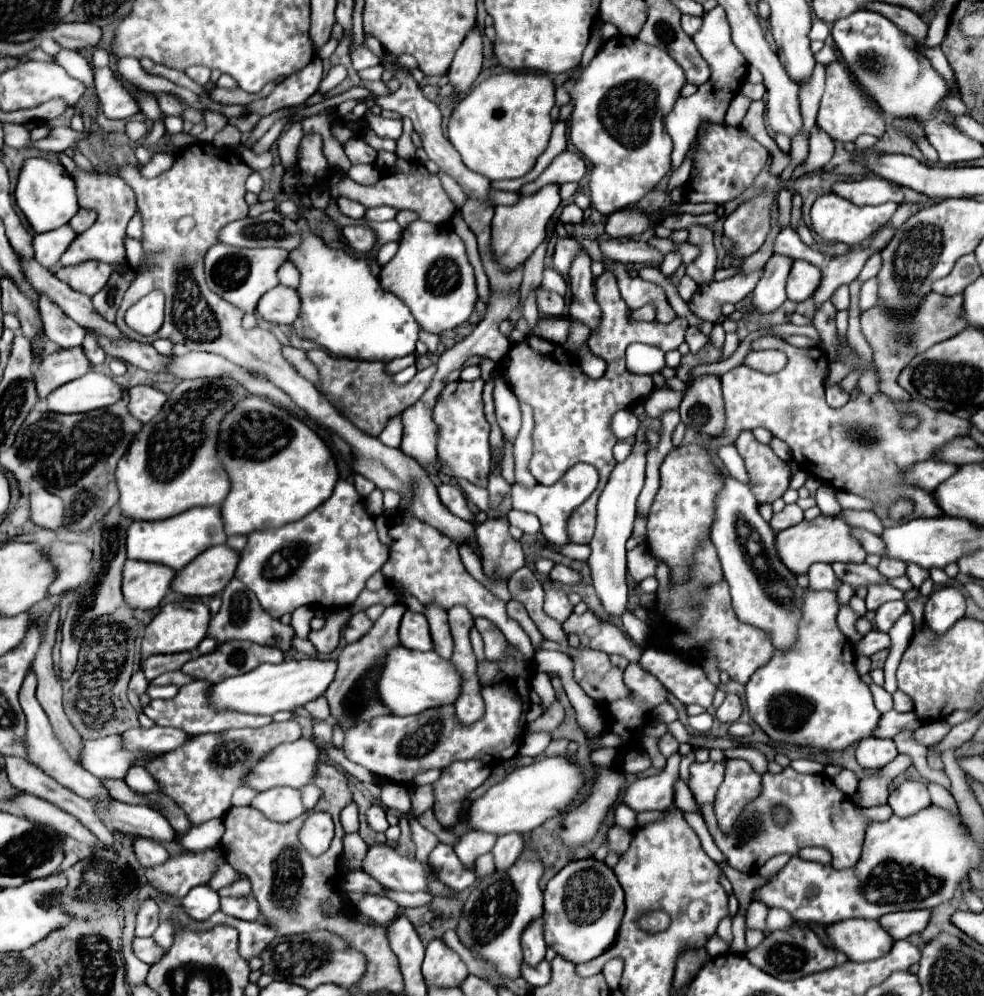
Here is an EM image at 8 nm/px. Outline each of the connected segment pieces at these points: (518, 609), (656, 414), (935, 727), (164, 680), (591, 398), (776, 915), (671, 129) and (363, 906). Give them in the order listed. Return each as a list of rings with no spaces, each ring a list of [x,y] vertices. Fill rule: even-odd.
[[[511,600],[511,602],[507,604],[507,614],[509,614],[513,620],[517,620],[517,622],[523,626],[523,630],[525,630],[525,632],[529,634],[529,638],[531,638],[531,644],[533,644],[533,648],[537,650],[545,638],[539,634],[537,626],[535,626],[535,624],[533,624],[533,620],[529,618],[527,610],[525,610],[525,608],[523,608],[519,602]]]
[[[655,388],[655,392],[647,398],[645,402],[645,412],[651,420],[661,420],[661,414],[665,414],[665,410],[679,410],[679,402],[683,400],[687,388],[683,392],[679,390],[671,390],[671,388]]]
[[[941,720],[941,722],[933,722],[933,724],[925,724],[925,726],[917,728],[915,738],[925,746],[933,746],[933,744],[939,744],[947,736],[949,730],[951,730],[951,726],[945,720]]]
[[[175,670],[175,672],[165,672],[165,674],[161,674],[161,678],[157,678],[157,680],[151,680],[149,686],[163,686],[163,684],[183,686],[183,684],[189,684],[189,682],[193,682],[193,678],[189,678],[189,676],[183,674],[181,670]]]
[[[603,272],[595,280],[595,298],[603,306],[603,318],[599,330],[591,334],[587,344],[595,355],[607,360],[607,372],[603,378],[593,380],[585,376],[579,364],[569,358],[561,346],[541,338],[525,338],[523,342],[511,346],[507,358],[499,366],[503,380],[511,386],[511,390],[527,404],[535,404],[535,454],[529,468],[535,480],[539,484],[551,486],[577,462],[593,464],[599,470],[597,490],[569,518],[569,538],[575,544],[591,542],[597,500],[609,480],[613,466],[617,464],[611,452],[617,442],[609,426],[613,414],[621,408],[627,408],[635,400],[645,400],[655,388],[651,376],[633,374],[625,368],[625,348],[633,342],[641,342],[661,350],[677,350],[687,330],[687,322],[683,318],[675,318],[669,324],[631,320],[631,308],[621,298],[617,280],[611,272]]]
[[[769,908],[769,916],[767,916],[767,926],[769,930],[781,930],[785,928],[785,924],[797,924],[793,918],[789,918],[789,914],[781,908]]]
[[[715,6],[711,12],[703,14],[703,26],[693,36],[693,42],[695,42],[697,50],[701,50],[703,58],[707,62],[713,62],[713,78],[711,78],[711,82],[699,86],[699,90],[693,96],[677,100],[673,110],[671,110],[671,114],[665,118],[665,128],[671,134],[673,144],[675,144],[675,150],[671,154],[671,158],[673,158],[673,166],[671,168],[673,170],[677,170],[683,164],[685,154],[689,150],[689,144],[695,140],[697,128],[699,128],[701,122],[709,120],[709,122],[723,124],[725,112],[727,112],[733,96],[737,94],[737,90],[741,88],[741,84],[743,84],[743,80],[747,76],[745,56],[731,42],[731,28],[729,28],[729,22],[727,22],[727,14],[725,14],[725,10],[721,6]]]
[[[365,896],[357,904],[357,910],[361,910],[369,918],[373,918],[373,920],[383,924],[383,922],[391,922],[401,908],[393,900],[389,900],[385,896]]]

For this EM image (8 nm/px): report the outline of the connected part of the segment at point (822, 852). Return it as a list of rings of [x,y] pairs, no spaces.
[[[803,848],[799,852],[799,856],[803,860],[813,860],[813,862],[821,862],[821,864],[831,864],[831,856],[825,848]]]

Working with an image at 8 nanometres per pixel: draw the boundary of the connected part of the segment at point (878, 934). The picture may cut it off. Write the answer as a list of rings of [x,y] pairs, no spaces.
[[[843,920],[831,924],[827,934],[835,948],[853,962],[877,960],[885,956],[893,946],[893,938],[883,930],[879,920]]]

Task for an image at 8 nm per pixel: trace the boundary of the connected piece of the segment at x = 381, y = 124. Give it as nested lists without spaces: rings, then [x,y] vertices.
[[[367,106],[367,112],[363,114],[367,126],[381,138],[393,138],[397,140],[401,136],[401,122],[399,120],[387,120],[383,116],[377,116],[371,112],[371,106]]]

